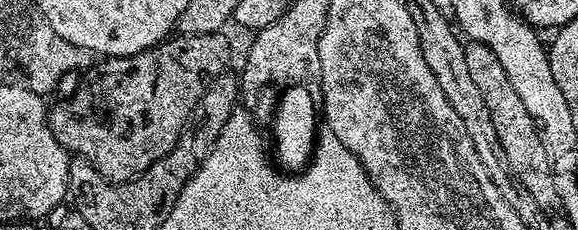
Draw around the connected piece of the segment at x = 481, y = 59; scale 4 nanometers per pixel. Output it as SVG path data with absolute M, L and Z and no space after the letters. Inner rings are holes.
M467 42L464 61L468 65L468 74L472 76L473 83L480 88L484 101L488 101L496 134L500 137L500 145L504 145L504 154L508 157L508 165L514 178L532 196L536 205L540 205L540 209L547 213L553 212L553 207L557 208L559 202L552 177L552 165L548 161L547 151L544 150L544 141L540 141L536 121L532 121L532 113L528 113L524 101L520 101L512 81L508 81L508 73L504 73L500 60L496 53L492 53L492 49L488 49L488 45Z

